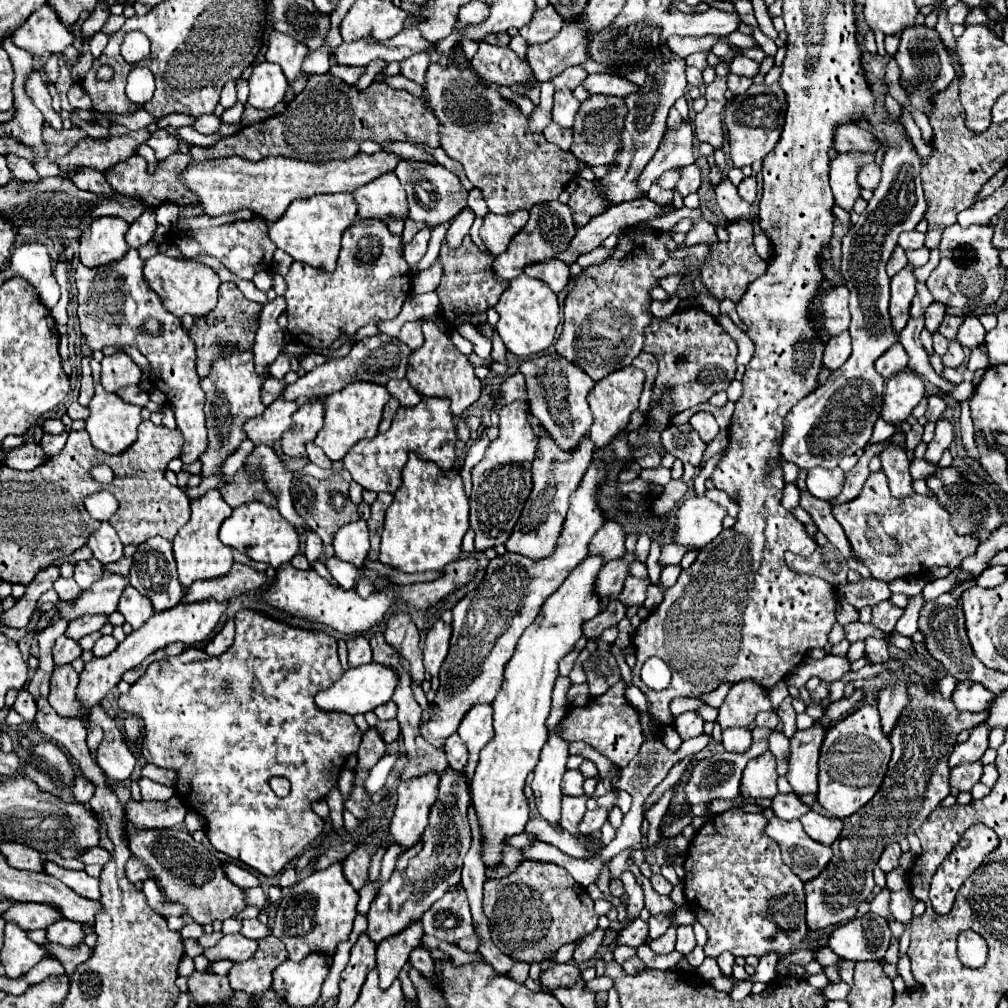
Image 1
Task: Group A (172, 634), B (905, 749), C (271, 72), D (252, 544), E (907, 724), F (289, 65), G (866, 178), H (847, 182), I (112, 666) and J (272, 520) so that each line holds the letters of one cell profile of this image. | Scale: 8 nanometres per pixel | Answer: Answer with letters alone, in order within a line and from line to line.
A I
B E
C
D J
F
G
H

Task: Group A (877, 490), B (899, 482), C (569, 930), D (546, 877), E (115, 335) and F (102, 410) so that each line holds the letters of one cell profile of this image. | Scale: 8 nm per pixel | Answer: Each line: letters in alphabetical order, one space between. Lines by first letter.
A
B
C D
E
F

